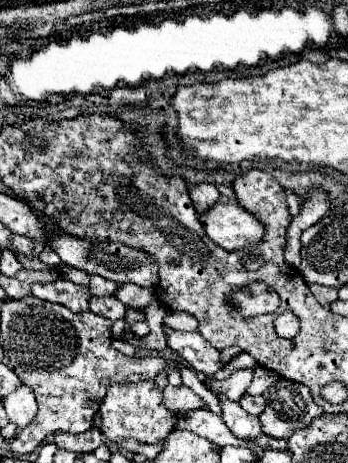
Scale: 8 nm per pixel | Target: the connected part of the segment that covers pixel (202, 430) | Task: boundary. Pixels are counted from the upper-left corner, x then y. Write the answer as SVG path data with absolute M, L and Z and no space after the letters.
M191 410L183 416L179 416L179 424L177 424L179 430L191 430L195 432L197 436L203 436L219 446L225 446L225 444L241 444L241 446L251 446L251 442L243 440L239 442L227 428L227 424L223 422L221 416L213 414L211 410Z

